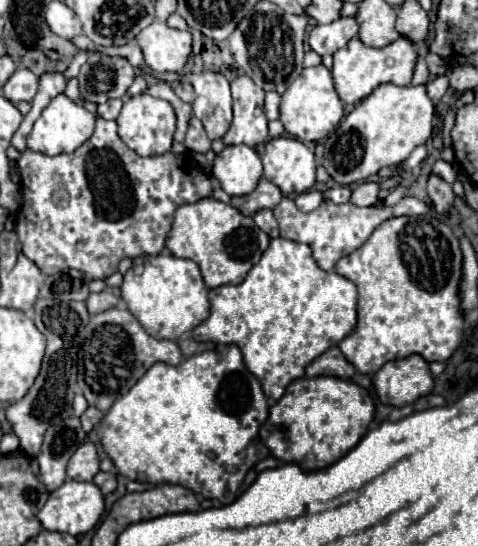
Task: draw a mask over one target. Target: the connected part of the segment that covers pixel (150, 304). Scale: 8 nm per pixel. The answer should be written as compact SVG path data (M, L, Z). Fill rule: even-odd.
M172 254L144 256L142 274L136 274L134 268L130 268L124 274L120 292L128 310L136 316L136 320L144 326L144 330L148 330L148 334L160 340L162 338L176 340L180 334L204 322L210 314L208 288L204 286L198 264L194 264L192 260L176 258Z

